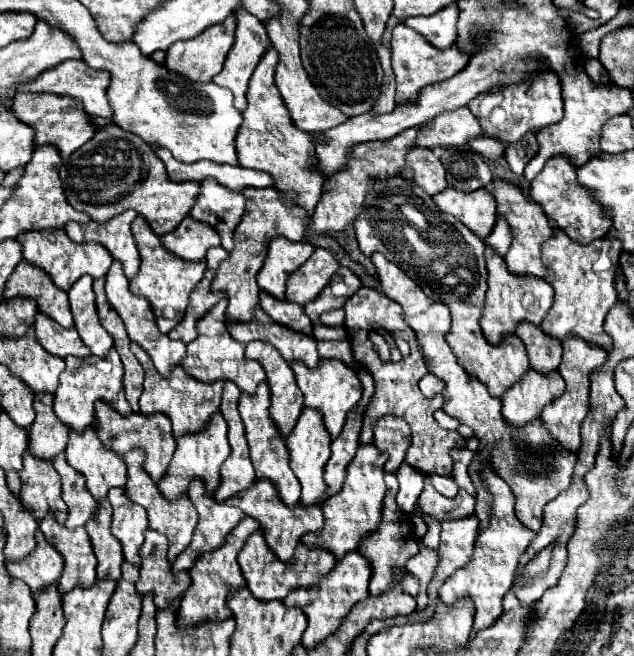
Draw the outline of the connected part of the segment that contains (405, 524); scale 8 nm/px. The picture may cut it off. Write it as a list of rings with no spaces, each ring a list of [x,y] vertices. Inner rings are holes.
[[[385,475],[385,483],[387,483],[387,495],[385,495],[385,503],[383,503],[383,519],[381,519],[381,525],[375,533],[371,533],[369,537],[365,537],[365,541],[361,541],[361,549],[359,553],[371,563],[371,581],[369,581],[369,593],[379,597],[389,583],[395,581],[395,569],[403,569],[407,559],[415,556],[419,552],[419,546],[417,537],[413,533],[413,527],[411,527],[411,521],[405,513],[401,513],[395,503],[395,495],[397,495],[397,479],[395,475]],[[385,509],[393,509],[393,511],[385,511]]]

